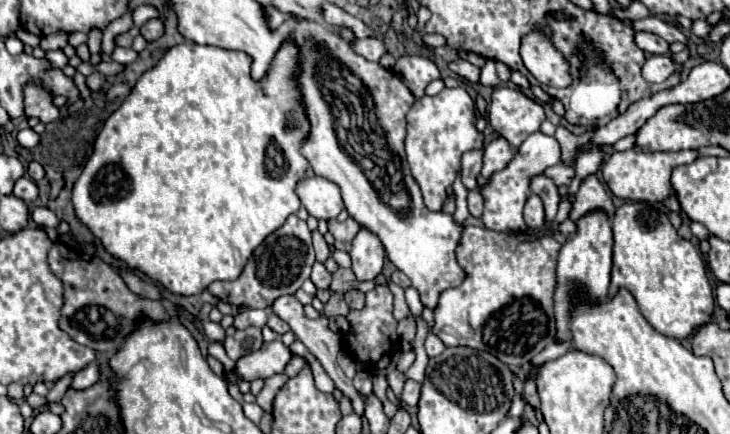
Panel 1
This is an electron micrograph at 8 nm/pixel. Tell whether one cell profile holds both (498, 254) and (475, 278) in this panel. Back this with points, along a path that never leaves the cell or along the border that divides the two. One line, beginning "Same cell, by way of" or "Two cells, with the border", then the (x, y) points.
Same cell, by way of (495, 261)

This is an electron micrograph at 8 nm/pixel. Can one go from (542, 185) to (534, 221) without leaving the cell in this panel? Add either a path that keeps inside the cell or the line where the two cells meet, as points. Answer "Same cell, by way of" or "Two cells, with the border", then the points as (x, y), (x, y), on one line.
Two cells, with the border (531, 193), (540, 196), (541, 201), (544, 203), (545, 221)

